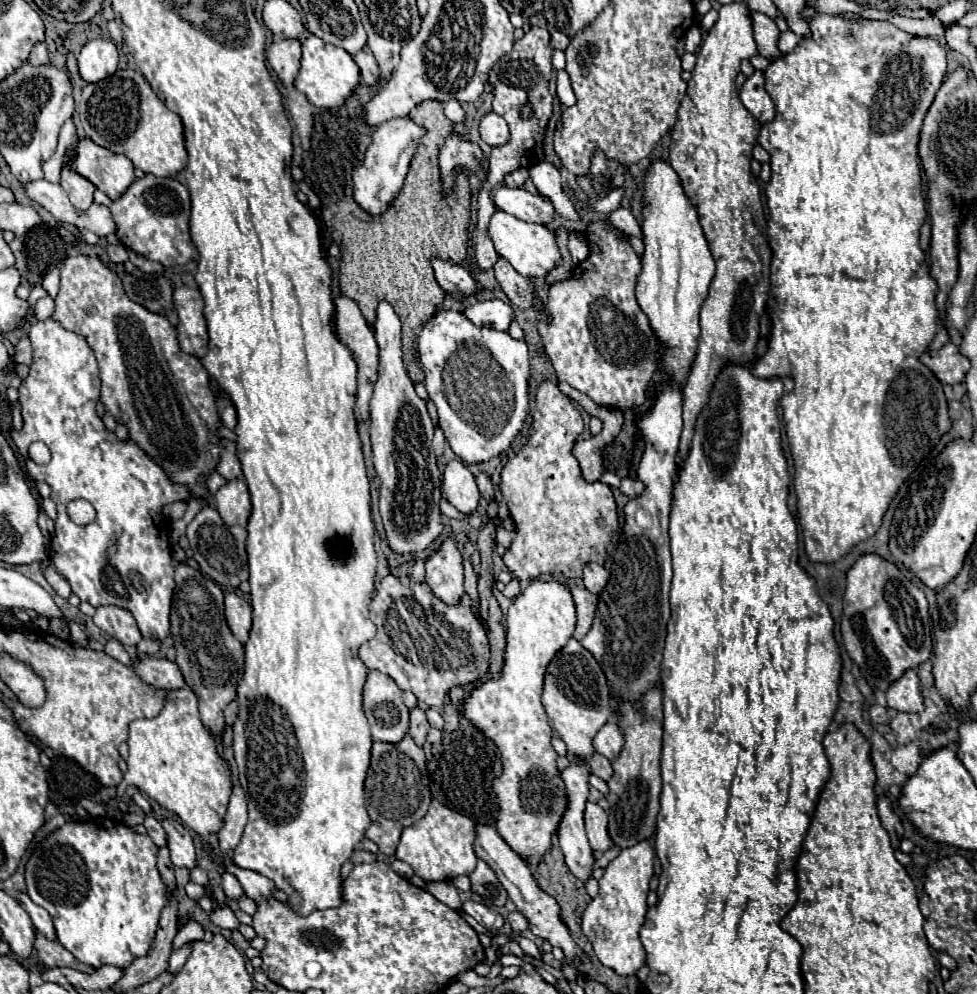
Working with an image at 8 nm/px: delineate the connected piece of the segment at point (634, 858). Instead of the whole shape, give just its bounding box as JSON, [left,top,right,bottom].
[583,838,653,976]

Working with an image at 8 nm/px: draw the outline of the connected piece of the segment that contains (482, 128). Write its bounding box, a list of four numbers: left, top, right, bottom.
[479,112,509,146]

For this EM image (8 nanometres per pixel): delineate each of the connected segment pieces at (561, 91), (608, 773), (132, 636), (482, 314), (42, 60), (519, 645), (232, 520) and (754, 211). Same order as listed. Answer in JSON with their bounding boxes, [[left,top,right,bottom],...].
[[557,70,575,106],[587,754,613,780],[93,606,143,646],[463,300,513,330],[29,42,49,64],[465,580,575,864],[213,480,251,526],[669,4,771,464]]

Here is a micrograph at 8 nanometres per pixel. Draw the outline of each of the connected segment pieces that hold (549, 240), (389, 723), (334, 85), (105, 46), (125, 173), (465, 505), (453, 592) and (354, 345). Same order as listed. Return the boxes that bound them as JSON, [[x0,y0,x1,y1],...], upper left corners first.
[[487,210,561,276],[363,672,409,742],[295,34,359,108],[79,40,119,82],[67,138,135,200],[443,460,479,514],[425,534,463,604],[335,298,379,424]]

